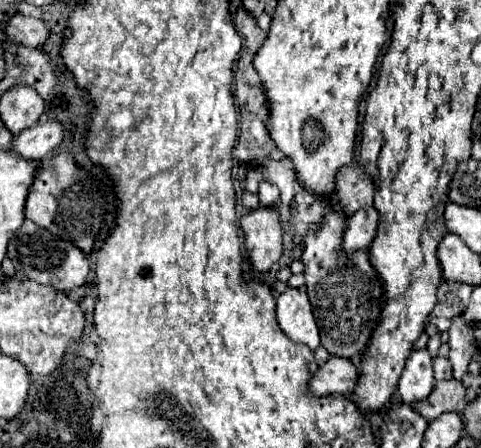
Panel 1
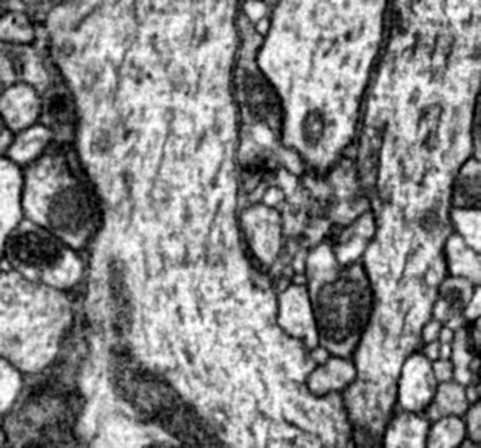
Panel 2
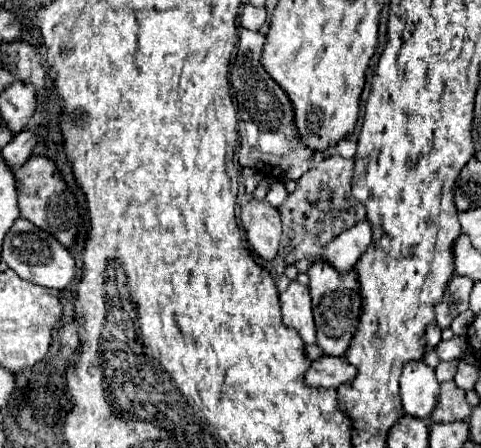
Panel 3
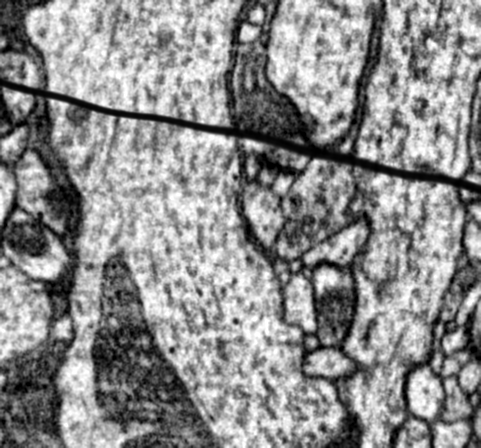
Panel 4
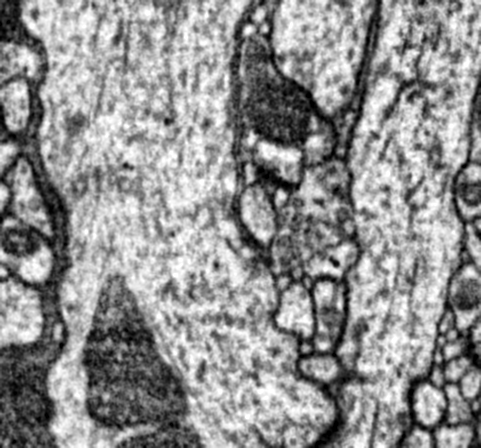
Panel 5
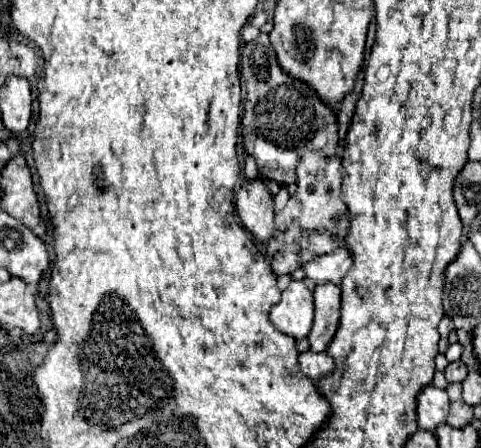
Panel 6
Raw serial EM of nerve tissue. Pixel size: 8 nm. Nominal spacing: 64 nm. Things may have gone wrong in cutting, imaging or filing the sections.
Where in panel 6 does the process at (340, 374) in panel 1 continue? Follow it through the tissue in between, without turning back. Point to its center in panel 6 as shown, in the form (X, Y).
(316, 365)

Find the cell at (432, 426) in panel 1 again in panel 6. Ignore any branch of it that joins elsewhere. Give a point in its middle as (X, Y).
(455, 443)

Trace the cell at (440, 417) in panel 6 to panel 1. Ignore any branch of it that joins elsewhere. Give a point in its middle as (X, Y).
(417, 381)

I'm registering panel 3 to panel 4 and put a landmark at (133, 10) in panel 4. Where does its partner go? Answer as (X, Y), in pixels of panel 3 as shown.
(134, 5)

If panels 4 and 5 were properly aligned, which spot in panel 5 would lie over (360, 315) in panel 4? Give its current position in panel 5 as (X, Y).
(358, 323)

